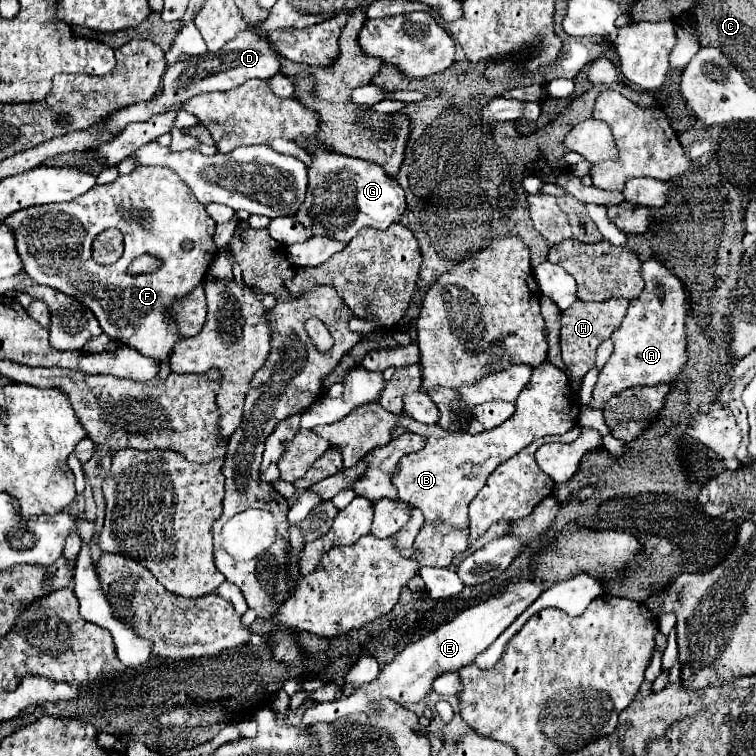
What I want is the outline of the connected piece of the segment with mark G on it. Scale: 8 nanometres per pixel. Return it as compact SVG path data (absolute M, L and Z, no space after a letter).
M315 151L313 167L309 167L309 187L303 205L297 211L297 221L311 231L313 237L325 235L341 243L349 243L363 227L387 229L405 213L405 195L399 183L389 177L383 167L353 159L331 151Z

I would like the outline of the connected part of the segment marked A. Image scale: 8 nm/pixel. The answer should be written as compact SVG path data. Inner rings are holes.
M657 261L643 263L643 279L645 289L639 299L629 301L627 315L621 327L611 335L613 353L605 367L599 373L599 379L593 389L591 407L603 409L605 401L627 387L643 385L643 383L671 383L683 369L687 361L687 341L685 341L685 317L687 317L687 301L683 283L667 271L667 267Z

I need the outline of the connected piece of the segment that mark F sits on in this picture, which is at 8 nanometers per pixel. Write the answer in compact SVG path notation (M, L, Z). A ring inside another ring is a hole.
M137 167L129 175L117 177L109 185L97 185L93 187L93 191L87 191L85 195L79 195L69 203L49 203L21 209L9 215L5 223L13 229L17 237L17 251L23 259L23 269L27 271L31 281L39 285L49 285L61 293L75 297L79 303L95 313L101 329L111 339L135 347L137 351L141 351L143 355L151 355L159 363L163 363L171 355L179 331L177 323L165 315L165 309L187 295L195 285L203 283L203 277L217 255L217 249L213 245L215 221L207 215L205 207L197 203L191 189L171 169L165 167ZM109 227L117 227L123 233L125 253L113 265L99 265L91 257L91 243L101 231ZM185 241L191 241L193 247L185 249ZM145 253L159 257L163 261L163 267L147 275L129 275L129 263Z

